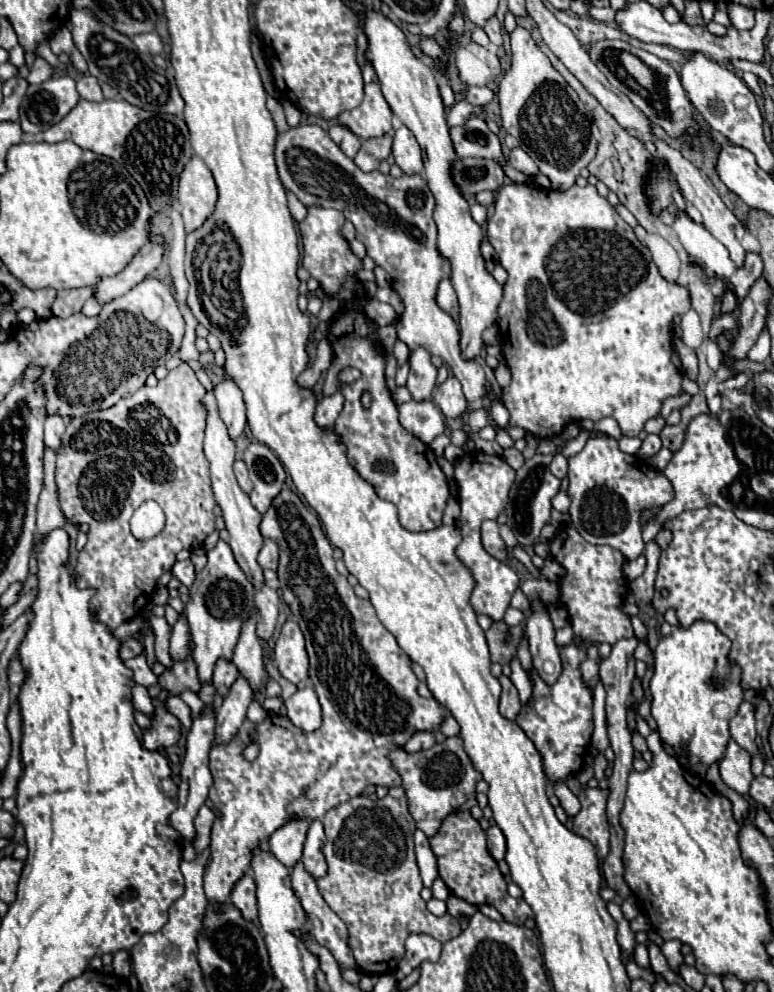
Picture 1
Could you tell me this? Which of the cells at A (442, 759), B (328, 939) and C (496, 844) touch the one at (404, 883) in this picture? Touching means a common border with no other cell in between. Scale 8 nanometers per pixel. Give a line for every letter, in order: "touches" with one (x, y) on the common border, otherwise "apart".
A: touches (407, 806)
B: touches (339, 918)
C: apart

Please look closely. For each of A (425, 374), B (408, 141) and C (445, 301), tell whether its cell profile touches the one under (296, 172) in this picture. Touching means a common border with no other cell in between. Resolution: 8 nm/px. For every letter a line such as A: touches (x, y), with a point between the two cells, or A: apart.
A: touches (424, 347)
B: touches (411, 175)
C: touches (437, 303)

